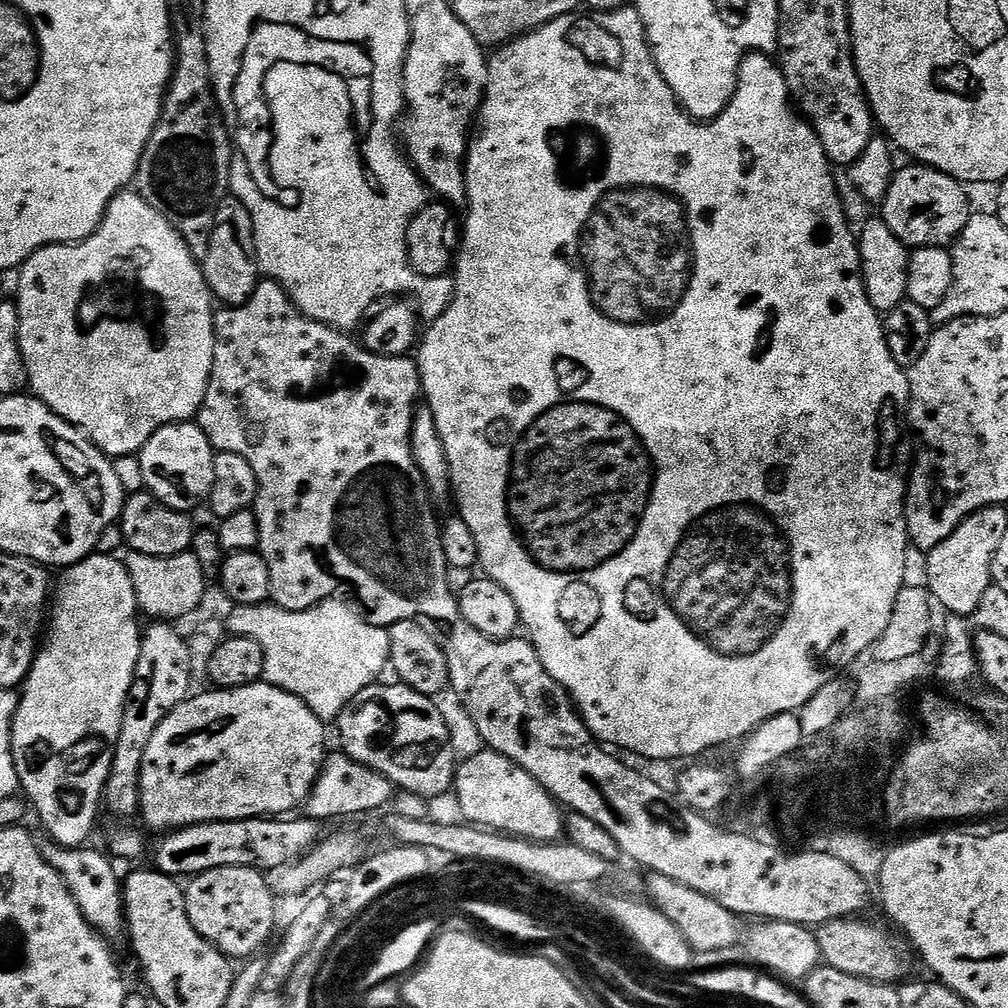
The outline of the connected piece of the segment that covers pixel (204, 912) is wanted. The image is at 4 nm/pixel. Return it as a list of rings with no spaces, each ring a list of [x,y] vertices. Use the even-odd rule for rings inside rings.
[[[215,868],[193,876],[184,888],[184,905],[190,926],[236,962],[247,961],[272,932],[276,922],[277,893],[269,877],[258,868]]]

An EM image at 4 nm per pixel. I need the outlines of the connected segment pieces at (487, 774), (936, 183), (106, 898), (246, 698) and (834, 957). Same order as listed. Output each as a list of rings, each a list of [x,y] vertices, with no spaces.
[[[483,750],[469,760],[463,761],[454,772],[454,793],[460,803],[460,812],[465,821],[473,826],[495,830],[509,836],[523,836],[525,840],[556,842],[562,836],[562,808],[557,801],[538,781],[522,766],[518,766],[510,758],[491,750]]]
[[[911,166],[895,173],[884,189],[882,218],[909,249],[938,248],[955,241],[970,215],[968,196],[960,181],[935,168]]]
[[[39,835],[36,845],[43,861],[54,869],[66,882],[78,908],[83,916],[101,936],[113,940],[120,932],[123,933],[125,919],[123,909],[122,882],[116,874],[113,861],[101,850],[94,850],[92,846],[66,848],[52,840],[47,835]]]
[[[267,682],[211,691],[201,696],[189,695],[157,726],[150,746],[146,746],[140,767],[139,815],[144,816],[143,827],[153,828],[153,833],[163,834],[174,828],[215,820],[283,817],[307,799],[320,776],[326,755],[326,724],[302,698]]]
[[[866,918],[829,920],[815,929],[821,961],[829,968],[842,970],[842,974],[873,980],[875,984],[903,981],[907,977],[904,975],[912,968],[912,960],[914,961],[905,937],[891,927],[883,928],[880,924],[871,924],[862,919]]]

